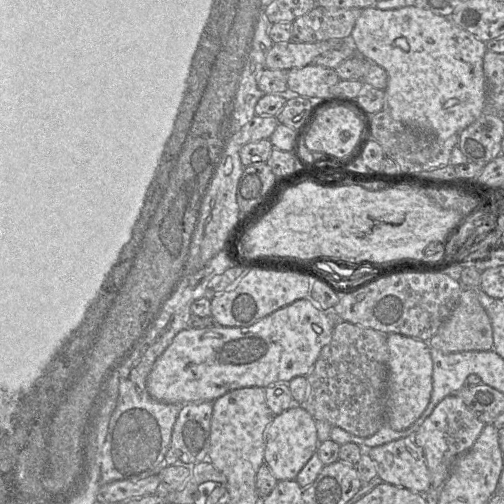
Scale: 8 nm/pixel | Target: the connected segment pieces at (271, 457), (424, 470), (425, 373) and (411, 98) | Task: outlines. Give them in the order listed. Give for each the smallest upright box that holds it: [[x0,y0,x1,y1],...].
[[264,404,318,481],[364,437,431,493],[387,333,433,431],[349,2,494,139]]

